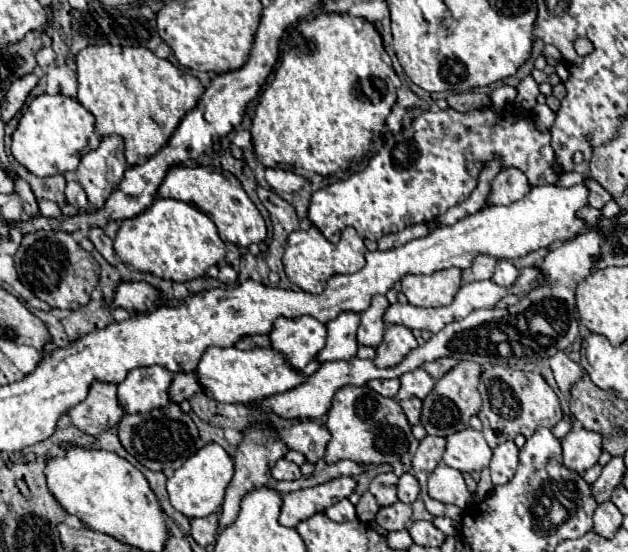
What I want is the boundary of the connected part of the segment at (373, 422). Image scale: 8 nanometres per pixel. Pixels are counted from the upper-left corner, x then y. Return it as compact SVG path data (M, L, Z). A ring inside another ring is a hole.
M344 386L336 392L332 398L332 408L326 414L326 428L330 430L332 438L326 446L326 456L324 460L328 464L334 464L336 460L360 460L360 464L384 464L384 462L396 462L402 454L408 452L412 432L410 424L404 416L402 406L394 398L386 398L378 392L374 392L368 386Z

